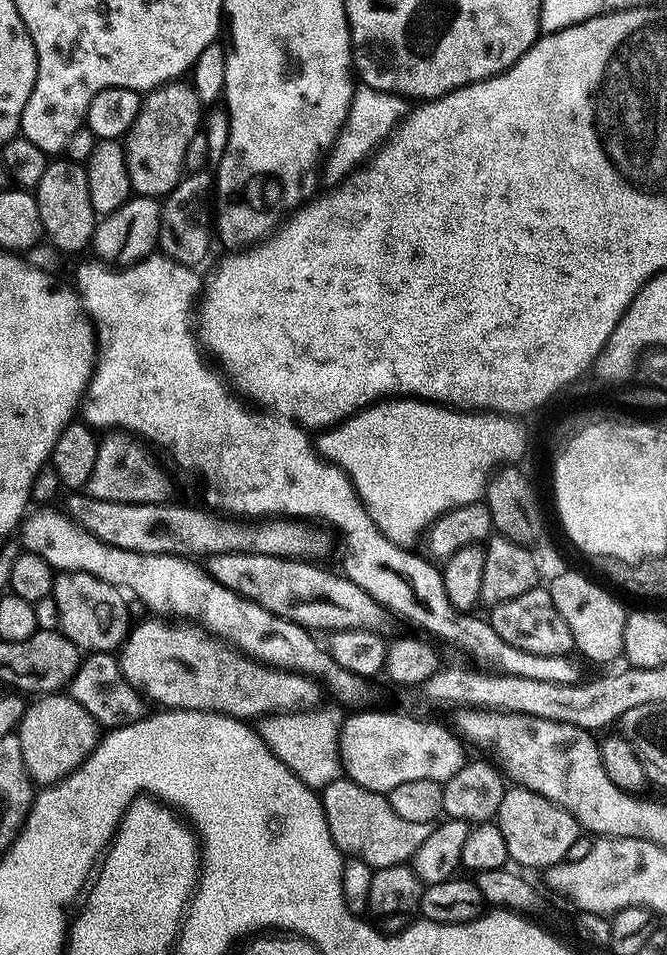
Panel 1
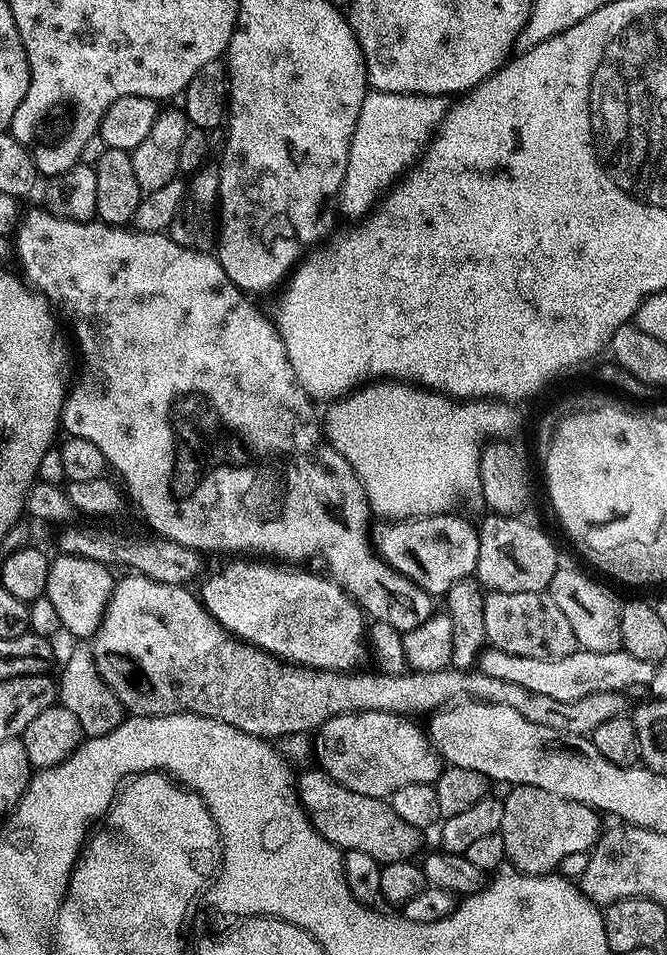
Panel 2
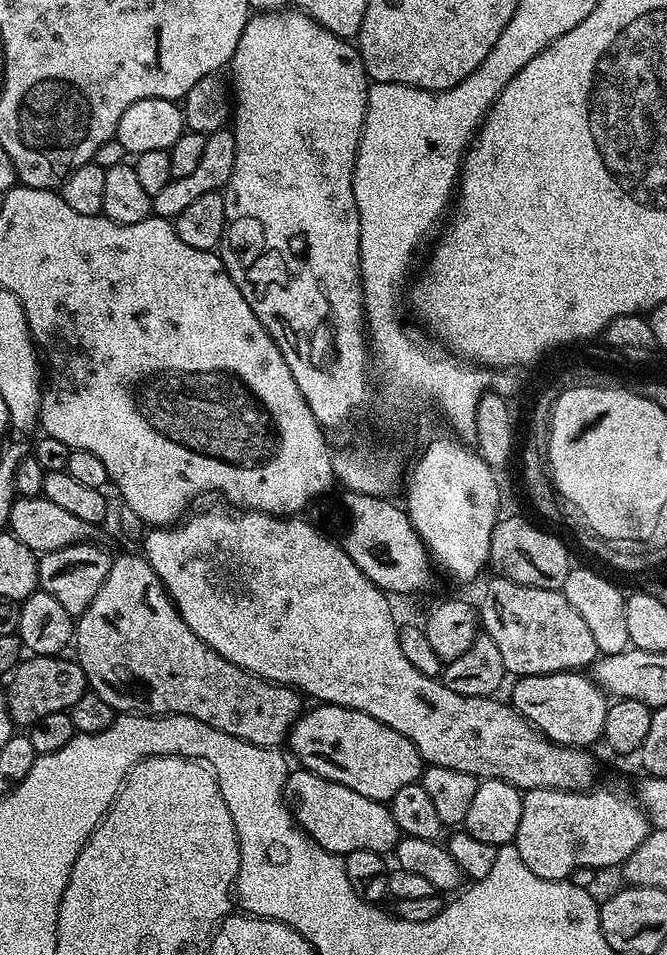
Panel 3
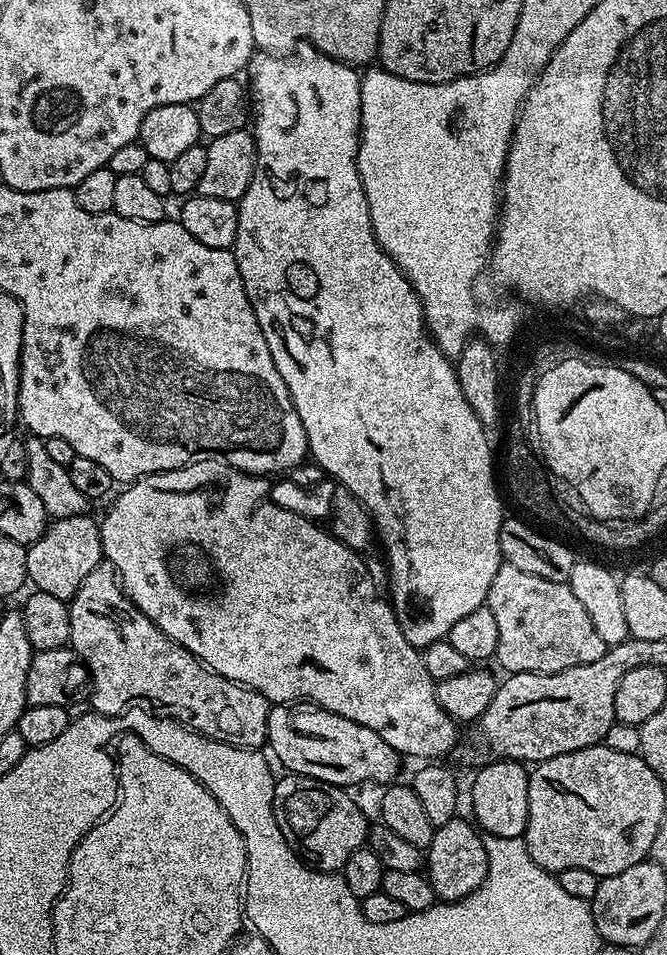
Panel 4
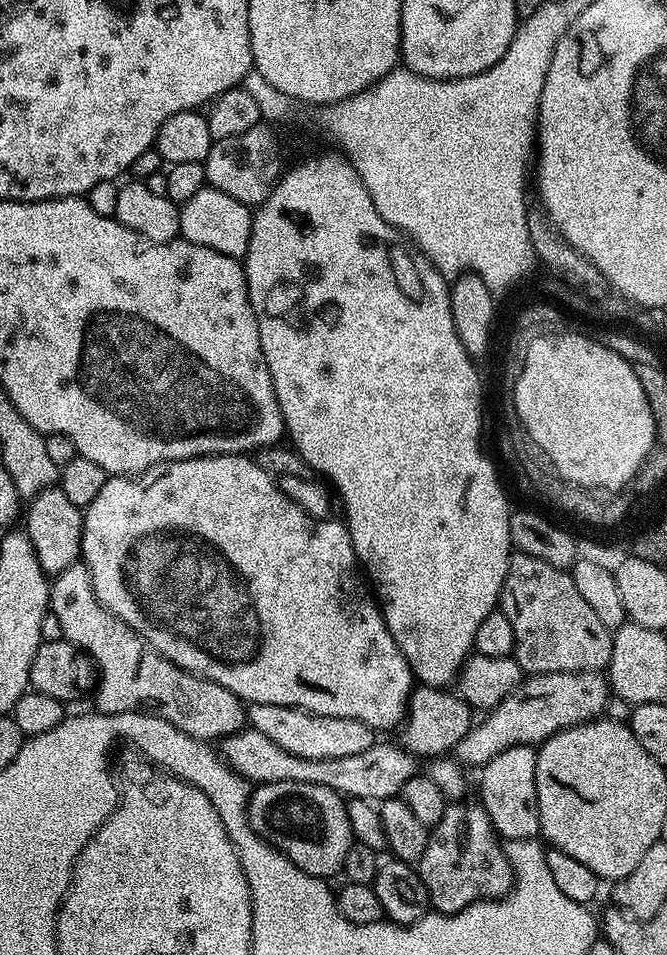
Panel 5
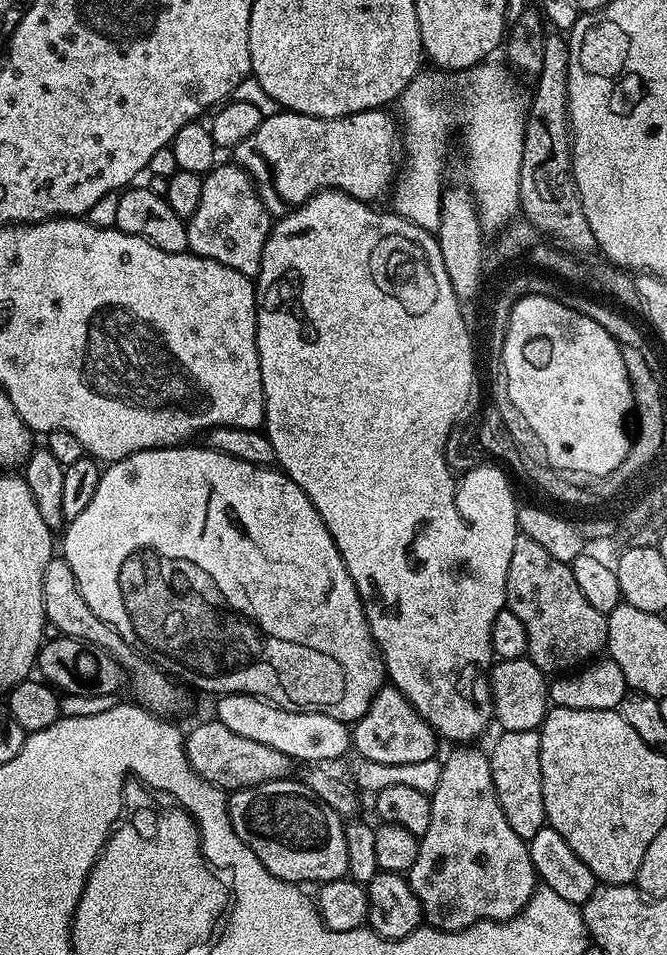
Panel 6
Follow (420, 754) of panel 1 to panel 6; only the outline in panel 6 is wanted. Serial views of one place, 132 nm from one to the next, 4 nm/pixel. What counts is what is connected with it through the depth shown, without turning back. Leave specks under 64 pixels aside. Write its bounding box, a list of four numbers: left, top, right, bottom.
[214,692,352,762]

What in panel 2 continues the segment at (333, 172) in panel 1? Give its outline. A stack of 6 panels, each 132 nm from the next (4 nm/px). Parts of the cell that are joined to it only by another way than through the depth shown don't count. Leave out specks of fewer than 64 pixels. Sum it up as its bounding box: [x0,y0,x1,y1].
[338,91,449,217]

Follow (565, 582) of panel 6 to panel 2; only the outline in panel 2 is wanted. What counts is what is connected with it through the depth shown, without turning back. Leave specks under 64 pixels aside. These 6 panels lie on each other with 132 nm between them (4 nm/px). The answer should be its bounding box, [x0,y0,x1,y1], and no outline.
[482,592,578,660]

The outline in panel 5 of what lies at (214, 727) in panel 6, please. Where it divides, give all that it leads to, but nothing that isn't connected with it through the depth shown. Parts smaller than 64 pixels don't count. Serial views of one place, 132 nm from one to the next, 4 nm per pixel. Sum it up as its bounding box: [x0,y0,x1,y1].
[218,726,418,800]

